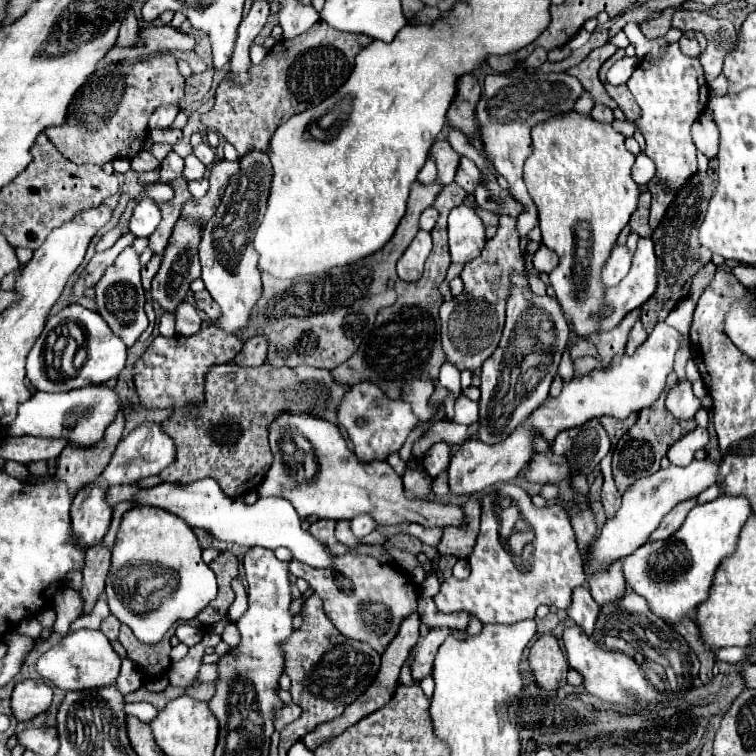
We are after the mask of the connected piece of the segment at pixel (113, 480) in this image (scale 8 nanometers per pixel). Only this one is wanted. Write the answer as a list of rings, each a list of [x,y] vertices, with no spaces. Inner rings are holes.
[[[144,421],[142,425],[132,429],[126,437],[120,439],[120,443],[116,445],[116,451],[112,453],[110,463],[102,471],[100,479],[106,481],[106,485],[136,483],[136,481],[140,481],[144,477],[158,475],[164,467],[168,467],[174,461],[174,457],[176,457],[176,447],[174,447],[172,437],[162,429],[160,423]]]

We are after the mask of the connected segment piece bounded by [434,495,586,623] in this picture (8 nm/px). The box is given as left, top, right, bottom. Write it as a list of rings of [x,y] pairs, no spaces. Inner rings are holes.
[[[484,495],[484,497],[482,497],[482,523],[480,523],[480,543],[476,543],[476,545],[474,545],[474,549],[472,549],[472,553],[470,553],[470,557],[468,557],[468,563],[470,563],[470,577],[468,577],[468,579],[446,579],[446,581],[444,581],[444,583],[442,583],[442,585],[440,585],[440,593],[438,593],[438,595],[436,595],[436,597],[434,597],[434,601],[436,601],[436,605],[438,605],[438,609],[440,609],[440,611],[444,611],[444,613],[454,613],[454,611],[468,611],[468,613],[472,613],[472,615],[476,615],[476,617],[478,617],[478,619],[480,619],[480,621],[484,621],[484,623],[516,623],[516,621],[520,621],[520,619],[532,619],[532,617],[534,617],[534,613],[536,613],[536,607],[538,607],[538,605],[550,605],[550,607],[552,607],[552,605],[554,605],[554,607],[558,607],[558,609],[568,609],[568,607],[570,607],[570,601],[572,601],[572,591],[574,591],[574,587],[578,587],[578,585],[582,585],[582,583],[584,583],[584,581],[586,581],[586,577],[584,577],[584,571],[582,571],[582,553],[580,553],[580,549],[578,549],[578,543],[576,543],[576,535],[574,535],[574,529],[572,529],[572,525],[570,525],[570,517],[568,517],[568,513],[566,513],[566,511],[564,511],[564,509],[562,509],[562,507],[558,507],[558,505],[550,505],[550,507],[546,507],[546,509],[534,509],[534,511],[524,511],[524,509],[528,509],[528,507],[530,507],[530,497],[528,497],[528,495],[520,495],[520,497],[504,497],[504,499],[502,499],[502,497],[498,497],[498,495]],[[504,499],[508,499],[508,501],[512,501],[512,503],[516,503],[516,505],[518,505],[518,509],[520,509],[520,513],[522,513],[522,517],[524,517],[524,519],[526,519],[526,521],[528,521],[528,525],[530,525],[530,527],[532,527],[532,531],[534,531],[534,541],[532,541],[532,557],[530,557],[530,559],[526,559],[526,561],[524,561],[524,563],[520,563],[520,561],[516,561],[516,557],[514,557],[514,553],[512,553],[512,551],[508,551],[508,549],[506,549],[506,547],[504,547],[504,545],[502,545],[502,541],[500,541],[500,519],[498,519],[498,505],[500,505],[500,501],[504,501]]]

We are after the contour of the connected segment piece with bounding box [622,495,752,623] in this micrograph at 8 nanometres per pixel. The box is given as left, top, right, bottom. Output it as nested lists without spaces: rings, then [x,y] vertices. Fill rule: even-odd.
[[[720,495],[718,499],[704,503],[704,505],[696,505],[684,525],[668,539],[668,541],[648,541],[642,547],[638,547],[632,555],[622,559],[622,573],[626,579],[626,585],[642,595],[648,601],[650,611],[660,617],[666,623],[680,623],[684,617],[688,617],[702,601],[708,599],[710,595],[710,587],[714,583],[714,575],[716,569],[720,567],[720,563],[724,559],[728,559],[738,545],[738,535],[740,529],[744,527],[746,519],[752,515],[750,505],[744,497],[726,497]],[[668,543],[684,543],[684,547],[688,549],[688,559],[686,559],[686,567],[684,569],[676,569],[674,579],[656,579],[656,569],[654,569],[654,557],[658,555],[658,551],[662,551]]]

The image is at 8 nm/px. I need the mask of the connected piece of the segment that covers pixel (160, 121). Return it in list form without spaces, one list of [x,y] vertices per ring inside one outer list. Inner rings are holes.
[[[166,105],[166,107],[162,107],[162,109],[156,109],[154,113],[152,113],[152,117],[150,117],[150,121],[148,121],[148,129],[150,131],[154,131],[154,129],[168,129],[170,125],[172,125],[172,121],[174,121],[174,117],[178,115],[178,111],[180,111],[180,107],[178,105]]]

